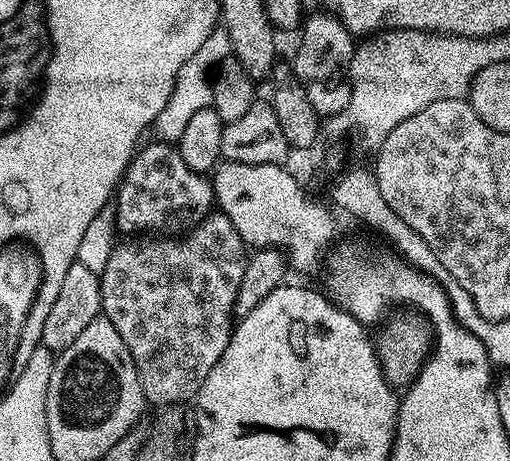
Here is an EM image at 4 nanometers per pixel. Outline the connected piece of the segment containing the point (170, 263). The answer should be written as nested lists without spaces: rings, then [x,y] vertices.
[[[210,212],[197,224],[191,226],[194,227],[183,238],[142,238],[143,236],[138,236],[133,240],[122,240],[126,242],[119,241],[115,245],[112,254],[108,256],[108,265],[106,265],[104,272],[100,275],[102,283],[102,314],[108,320],[112,320],[112,328],[116,328],[116,332],[120,332],[120,340],[124,340],[124,344],[132,356],[132,364],[136,364],[136,372],[142,385],[142,395],[146,397],[147,403],[151,407],[154,406],[154,408],[177,406],[197,399],[198,390],[204,384],[208,372],[212,372],[216,360],[220,360],[224,348],[230,342],[234,305],[236,304],[240,280],[243,279],[248,259],[248,247],[243,242],[240,232],[236,232],[232,220],[228,220],[228,216],[224,216],[220,212]]]

